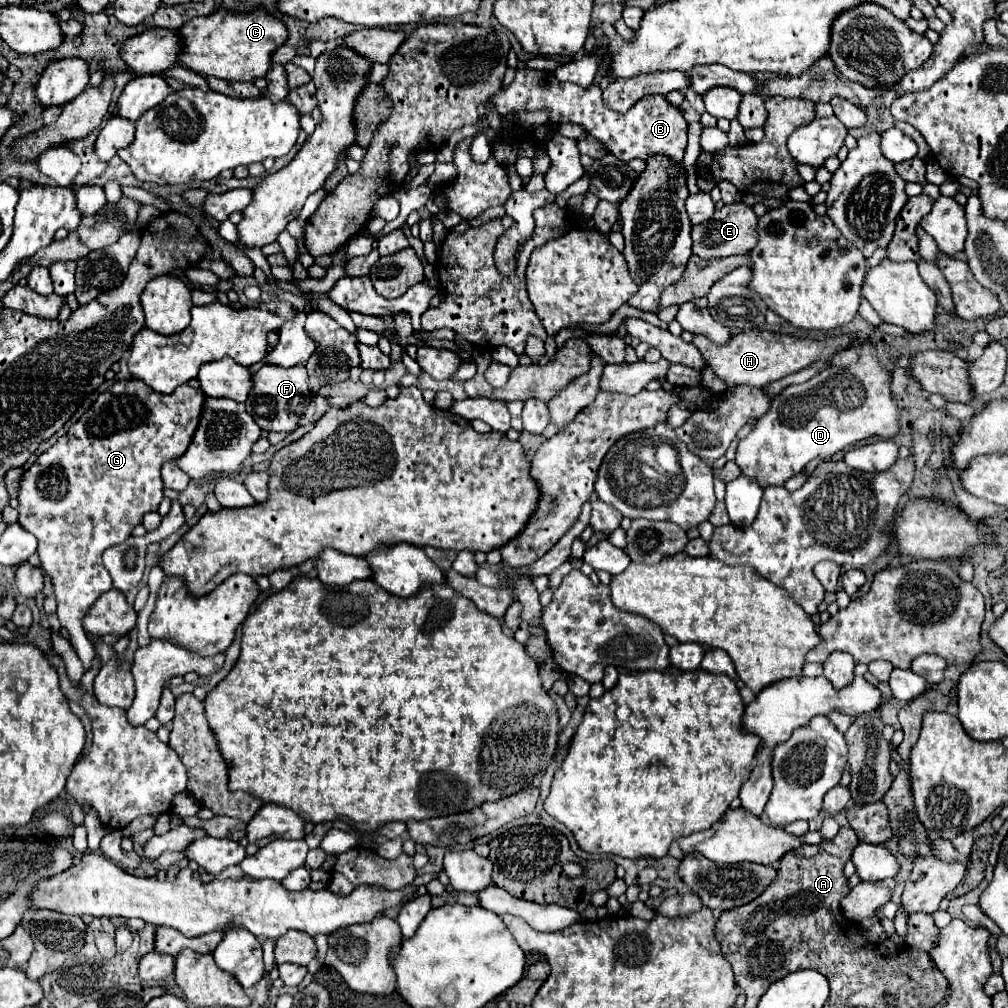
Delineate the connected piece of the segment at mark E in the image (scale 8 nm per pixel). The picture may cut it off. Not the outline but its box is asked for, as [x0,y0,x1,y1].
[693,202,759,260]

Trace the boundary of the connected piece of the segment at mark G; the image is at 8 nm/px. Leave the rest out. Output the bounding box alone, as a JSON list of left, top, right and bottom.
[19,378,203,670]

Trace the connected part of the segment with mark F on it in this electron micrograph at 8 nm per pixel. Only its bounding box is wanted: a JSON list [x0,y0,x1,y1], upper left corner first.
[247,366,313,432]

